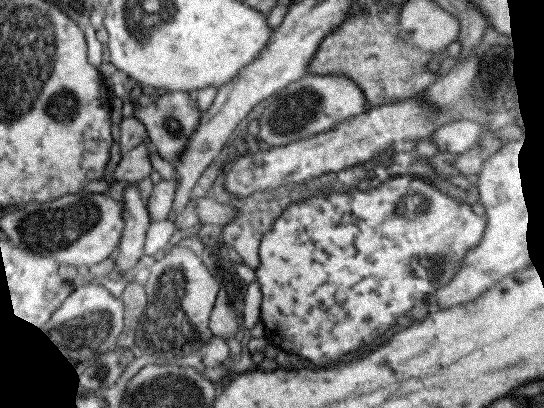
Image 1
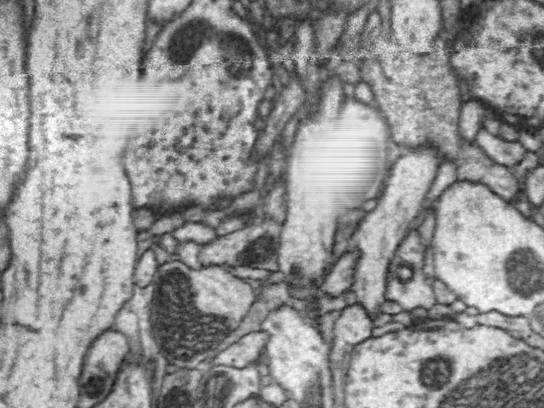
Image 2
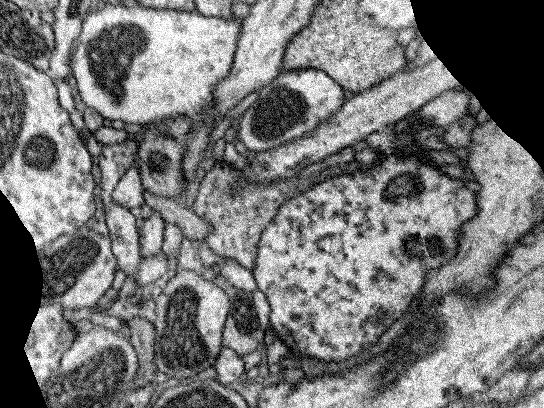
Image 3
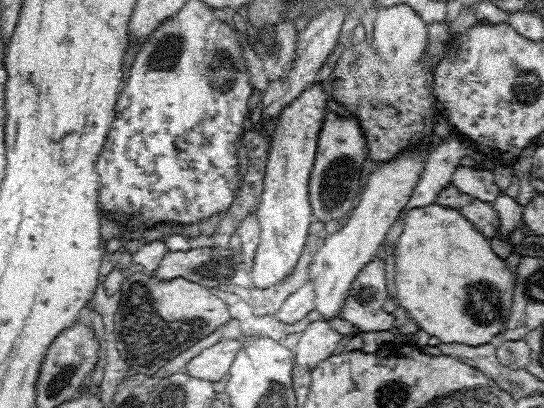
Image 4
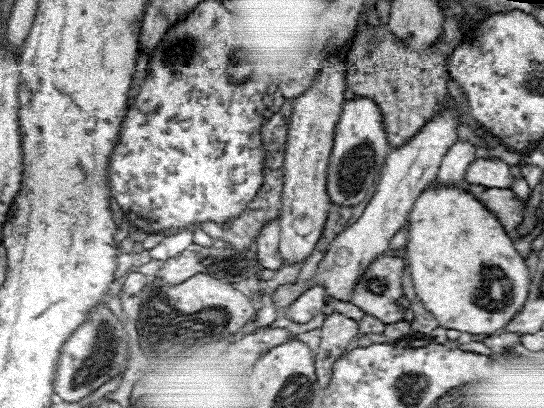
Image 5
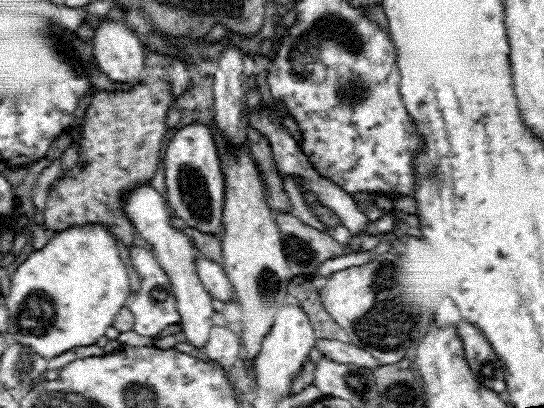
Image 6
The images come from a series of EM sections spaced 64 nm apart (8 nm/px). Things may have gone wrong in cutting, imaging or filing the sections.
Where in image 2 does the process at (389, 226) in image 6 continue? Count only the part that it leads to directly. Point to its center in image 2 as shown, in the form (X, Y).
(192, 231)

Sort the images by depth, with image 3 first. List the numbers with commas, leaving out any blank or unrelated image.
3, 1, 5, 4, 2, 6

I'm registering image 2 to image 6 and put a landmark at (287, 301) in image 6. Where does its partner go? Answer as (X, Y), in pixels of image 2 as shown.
(280, 294)

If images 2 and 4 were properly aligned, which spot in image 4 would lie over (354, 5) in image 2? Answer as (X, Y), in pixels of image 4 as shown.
(339, 25)

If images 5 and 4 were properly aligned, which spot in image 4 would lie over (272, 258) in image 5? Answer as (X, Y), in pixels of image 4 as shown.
(254, 265)

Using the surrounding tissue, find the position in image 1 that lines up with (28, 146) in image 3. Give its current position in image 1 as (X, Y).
(50, 98)

